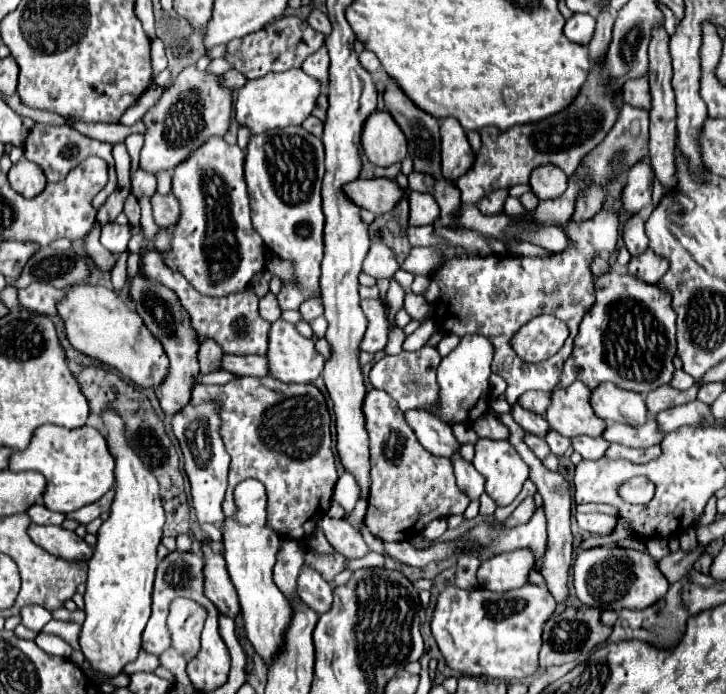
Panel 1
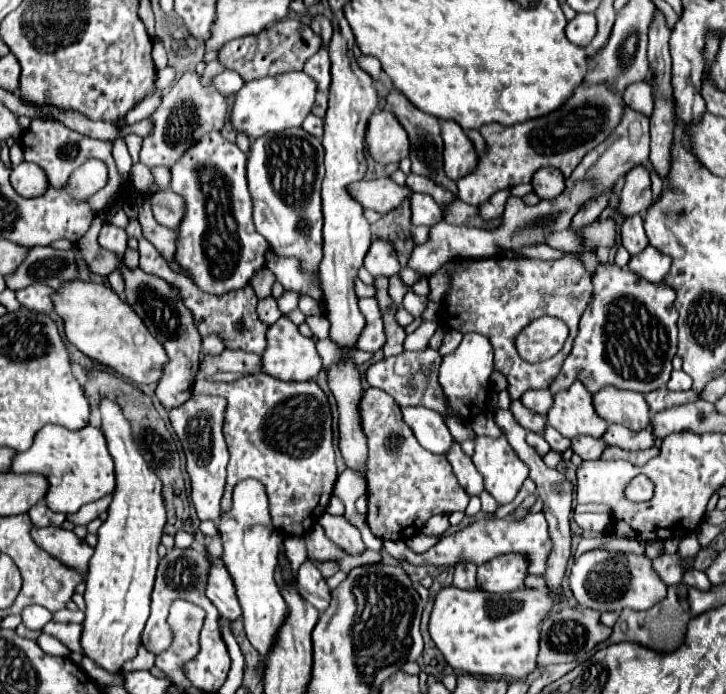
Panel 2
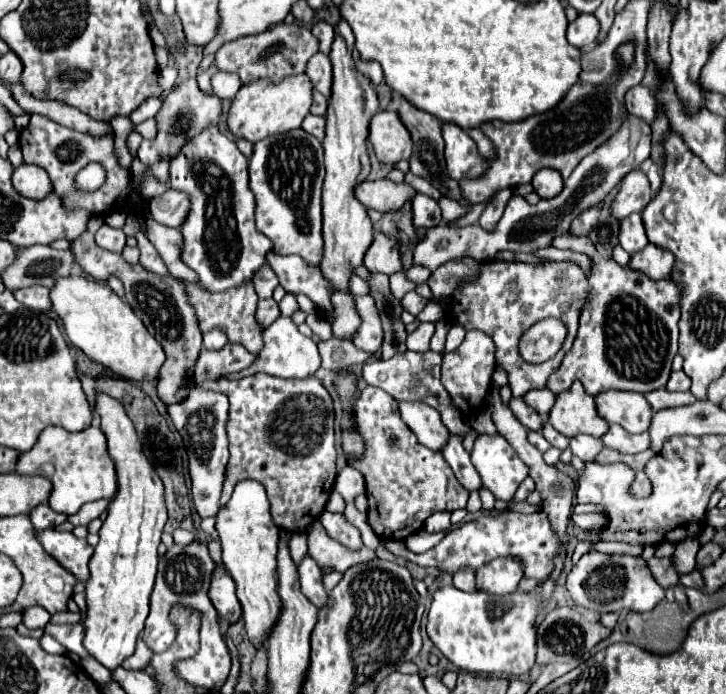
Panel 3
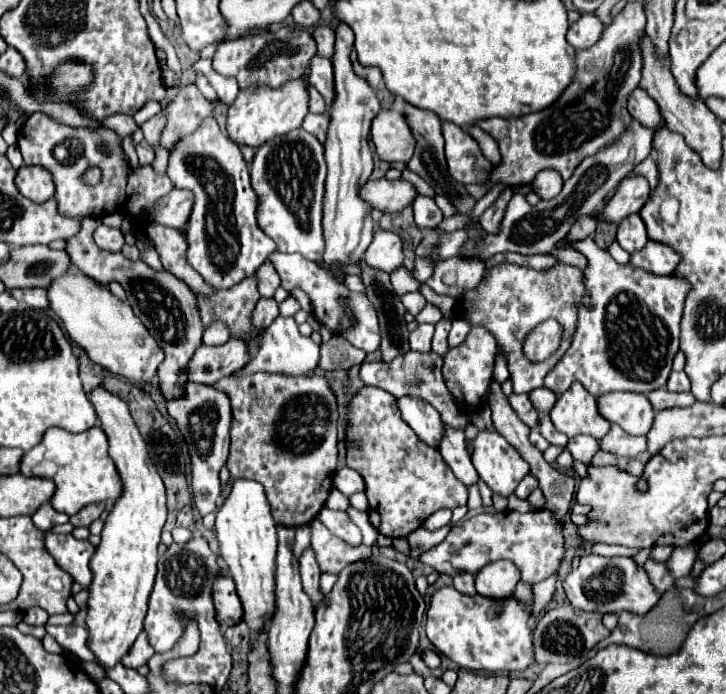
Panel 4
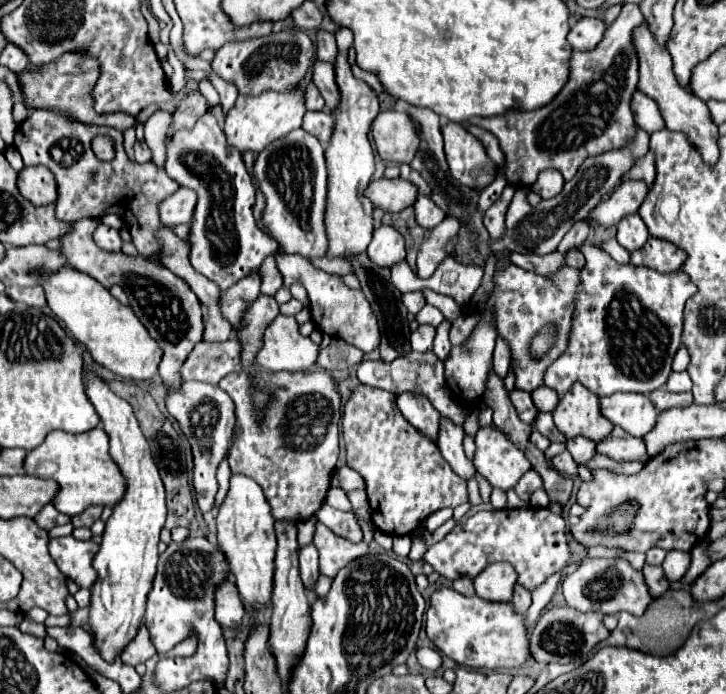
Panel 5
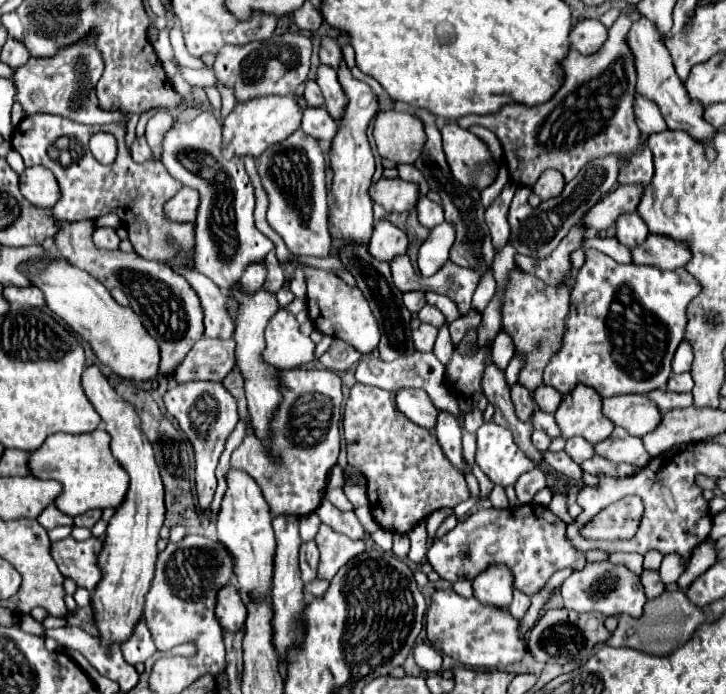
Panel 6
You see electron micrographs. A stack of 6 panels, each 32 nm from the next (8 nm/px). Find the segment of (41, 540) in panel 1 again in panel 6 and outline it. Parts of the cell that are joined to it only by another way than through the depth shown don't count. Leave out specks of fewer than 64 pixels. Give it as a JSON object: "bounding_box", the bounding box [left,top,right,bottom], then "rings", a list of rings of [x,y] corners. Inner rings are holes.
{"bounding_box":[52,536,102,590],"rings":[[[72,536],[52,542],[52,558],[66,578],[72,578],[78,588],[94,590],[100,582],[100,568],[96,568],[96,556],[102,542],[96,538],[78,542]]]}

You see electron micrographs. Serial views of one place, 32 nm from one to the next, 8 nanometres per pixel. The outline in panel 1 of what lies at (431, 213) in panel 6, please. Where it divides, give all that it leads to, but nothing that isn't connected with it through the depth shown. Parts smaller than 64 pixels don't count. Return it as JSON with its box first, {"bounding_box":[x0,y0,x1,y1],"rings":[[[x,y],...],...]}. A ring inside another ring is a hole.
{"bounding_box":[408,190,440,226],"rings":[[[412,190],[408,194],[408,202],[410,202],[410,218],[408,218],[410,226],[422,226],[422,224],[438,222],[440,210],[436,208],[436,200],[432,196]]]}

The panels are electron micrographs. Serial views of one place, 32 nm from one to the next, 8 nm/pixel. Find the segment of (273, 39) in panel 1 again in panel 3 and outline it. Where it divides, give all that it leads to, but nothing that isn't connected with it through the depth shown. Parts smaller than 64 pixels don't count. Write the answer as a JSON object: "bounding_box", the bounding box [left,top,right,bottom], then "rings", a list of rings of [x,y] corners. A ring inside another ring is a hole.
{"bounding_box":[216,22,318,84],"rings":[[[280,22],[274,28],[268,28],[254,36],[244,36],[238,40],[232,40],[224,44],[216,52],[216,66],[222,72],[236,72],[242,80],[242,84],[260,80],[260,78],[272,78],[282,80],[288,74],[304,72],[304,64],[318,52],[318,38],[310,32],[308,26],[300,22]]]}

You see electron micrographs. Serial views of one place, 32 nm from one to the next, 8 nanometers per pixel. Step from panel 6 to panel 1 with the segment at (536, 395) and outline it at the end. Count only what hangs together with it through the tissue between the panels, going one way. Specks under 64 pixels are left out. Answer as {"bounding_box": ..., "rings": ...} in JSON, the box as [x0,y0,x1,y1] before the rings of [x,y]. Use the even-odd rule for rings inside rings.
{"bounding_box":[518,392,550,416],"rings":[[[526,392],[524,396],[520,396],[518,404],[524,408],[524,410],[530,410],[538,416],[544,416],[548,404],[550,404],[550,394],[546,392]]]}

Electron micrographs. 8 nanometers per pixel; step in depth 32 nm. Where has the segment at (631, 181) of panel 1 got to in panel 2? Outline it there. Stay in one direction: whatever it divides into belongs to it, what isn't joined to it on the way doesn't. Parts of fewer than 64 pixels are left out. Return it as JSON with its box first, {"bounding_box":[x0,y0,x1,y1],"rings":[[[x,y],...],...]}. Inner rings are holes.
{"bounding_box":[618,166,652,216],"rings":[[[636,166],[626,174],[622,192],[620,192],[620,206],[618,210],[624,216],[638,214],[640,210],[652,204],[652,190],[650,190],[650,172],[646,166]]]}

